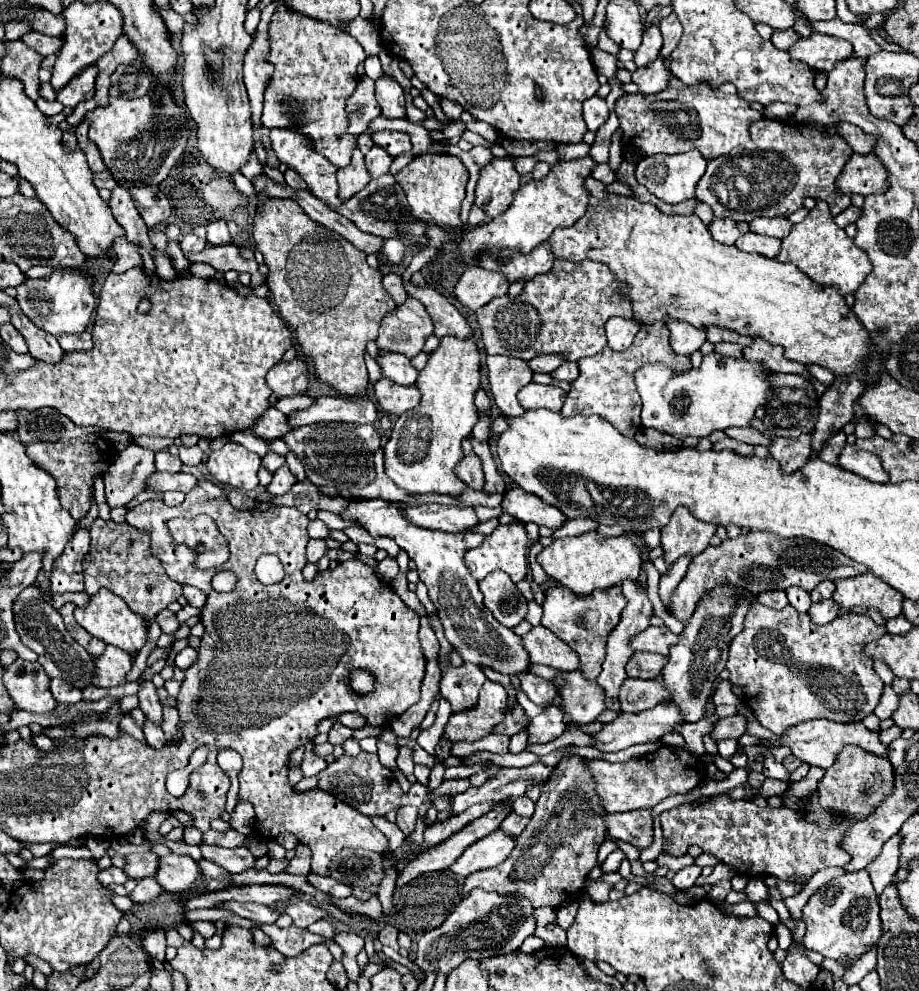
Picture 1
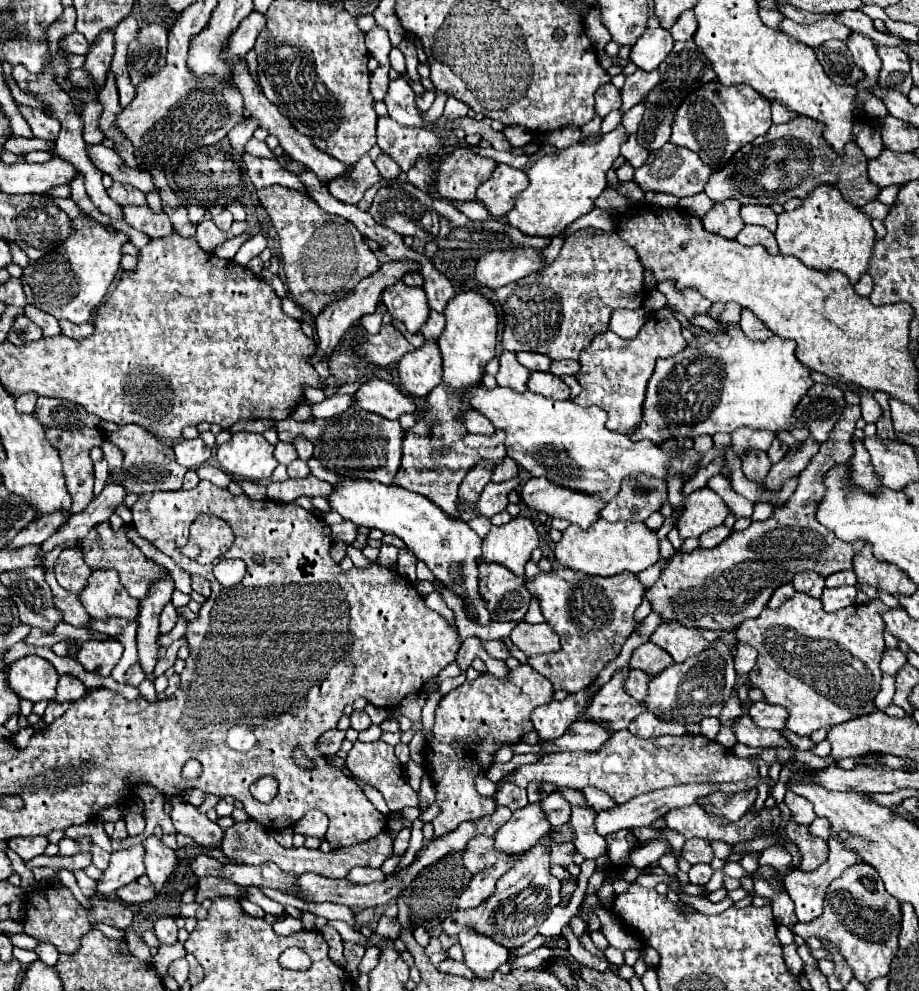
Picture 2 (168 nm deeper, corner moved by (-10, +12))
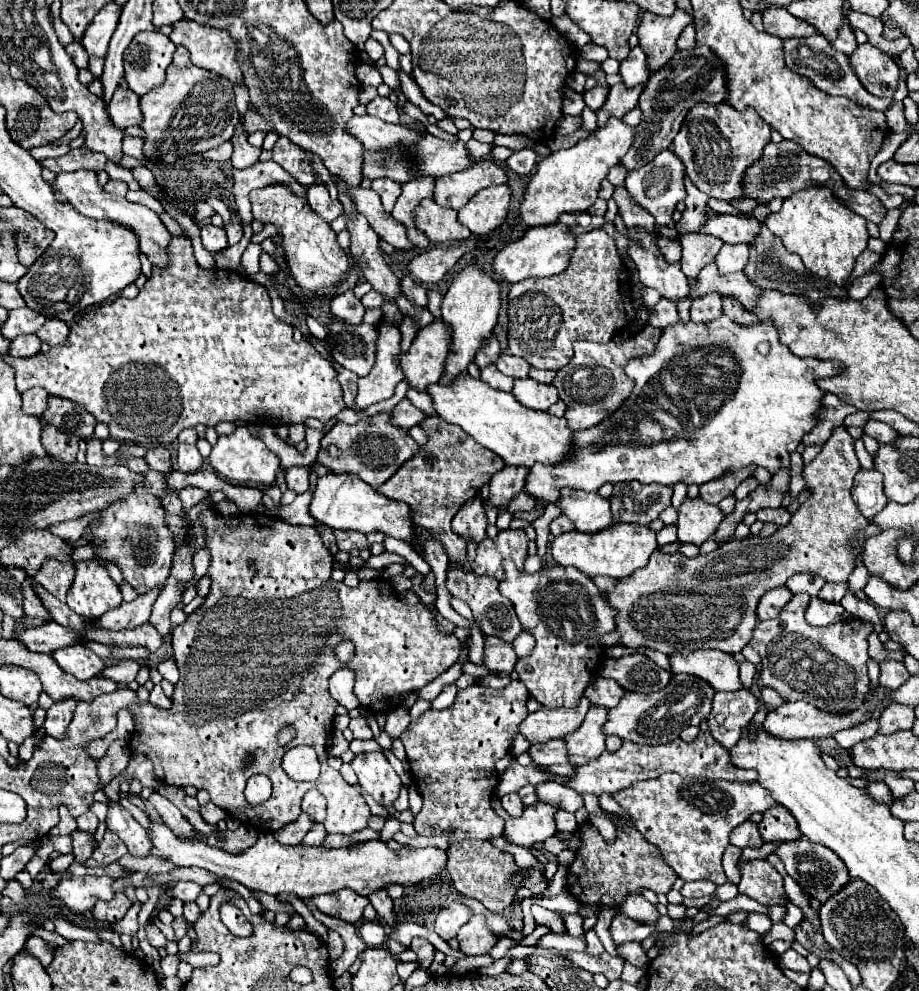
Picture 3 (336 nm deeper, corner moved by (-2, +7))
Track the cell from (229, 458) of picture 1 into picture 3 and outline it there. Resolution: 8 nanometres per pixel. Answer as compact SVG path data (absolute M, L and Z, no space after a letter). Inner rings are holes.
M236 427L234 433L218 437L218 443L212 447L208 459L216 473L224 479L230 479L230 483L256 483L262 487L270 487L276 481L276 471L280 469L278 455L274 455L258 437L254 437L248 427Z

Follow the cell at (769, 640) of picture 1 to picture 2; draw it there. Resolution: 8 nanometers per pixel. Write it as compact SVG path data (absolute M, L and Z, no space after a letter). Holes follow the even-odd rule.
M796 592L778 608L766 606L758 618L748 618L738 626L738 640L758 650L756 666L750 670L748 680L752 688L762 690L764 702L778 704L788 710L786 728L798 736L810 736L812 732L846 722L850 718L870 714L874 710L874 698L880 692L880 660L884 654L884 620L882 614L888 606L882 600L870 600L868 604L854 604L828 614L818 598Z

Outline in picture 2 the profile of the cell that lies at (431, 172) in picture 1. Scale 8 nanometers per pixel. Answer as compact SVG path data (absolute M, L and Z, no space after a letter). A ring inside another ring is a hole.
M456 148L440 158L434 190L440 198L452 202L474 202L476 188L490 178L494 166L496 162L492 158L482 158L470 150Z

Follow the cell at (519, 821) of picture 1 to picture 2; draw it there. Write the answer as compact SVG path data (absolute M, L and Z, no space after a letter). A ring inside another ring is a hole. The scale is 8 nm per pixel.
M552 792L544 800L540 800L540 808L542 808L546 820L554 828L570 822L570 804L564 800L564 796L560 792Z

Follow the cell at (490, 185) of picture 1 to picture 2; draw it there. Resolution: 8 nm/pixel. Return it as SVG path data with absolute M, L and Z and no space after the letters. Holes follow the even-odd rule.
M498 164L492 176L478 186L476 200L484 202L494 218L506 216L514 208L516 196L526 190L528 176L524 170L516 170L508 164Z

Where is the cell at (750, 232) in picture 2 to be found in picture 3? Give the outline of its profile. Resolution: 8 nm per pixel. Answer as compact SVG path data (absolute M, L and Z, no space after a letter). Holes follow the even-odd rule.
M742 243L742 245L722 245L720 253L716 255L716 267L718 267L720 275L742 271L742 267L746 265L746 255L748 255L746 243Z

